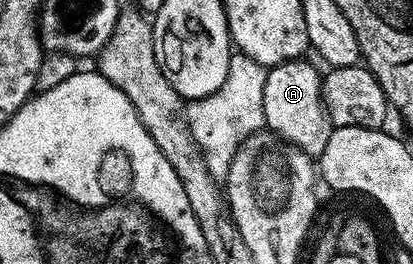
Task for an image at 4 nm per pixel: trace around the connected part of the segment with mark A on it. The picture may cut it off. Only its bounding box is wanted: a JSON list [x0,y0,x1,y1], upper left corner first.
[264,58,335,157]

